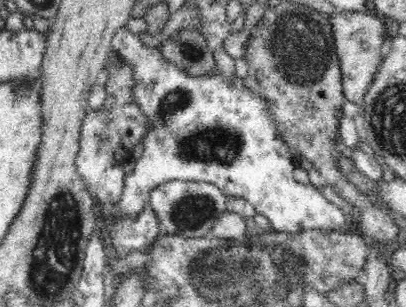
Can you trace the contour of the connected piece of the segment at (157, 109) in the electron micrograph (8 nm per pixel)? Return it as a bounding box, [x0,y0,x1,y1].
[102,26,347,234]

